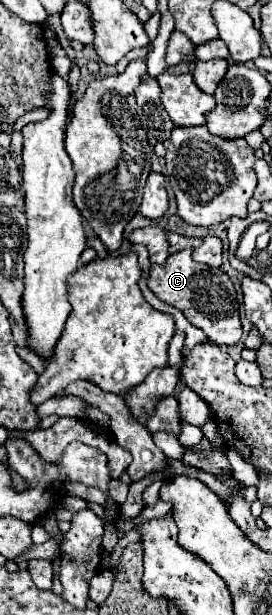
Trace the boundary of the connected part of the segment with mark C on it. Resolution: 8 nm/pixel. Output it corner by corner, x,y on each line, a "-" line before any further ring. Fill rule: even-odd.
185,249
171,253
163,265
151,265
151,275
147,279
147,285
161,301
181,309
183,315
209,337
211,343
217,345
239,343
243,327
239,319
237,289
223,269
197,263
193,259
193,251

